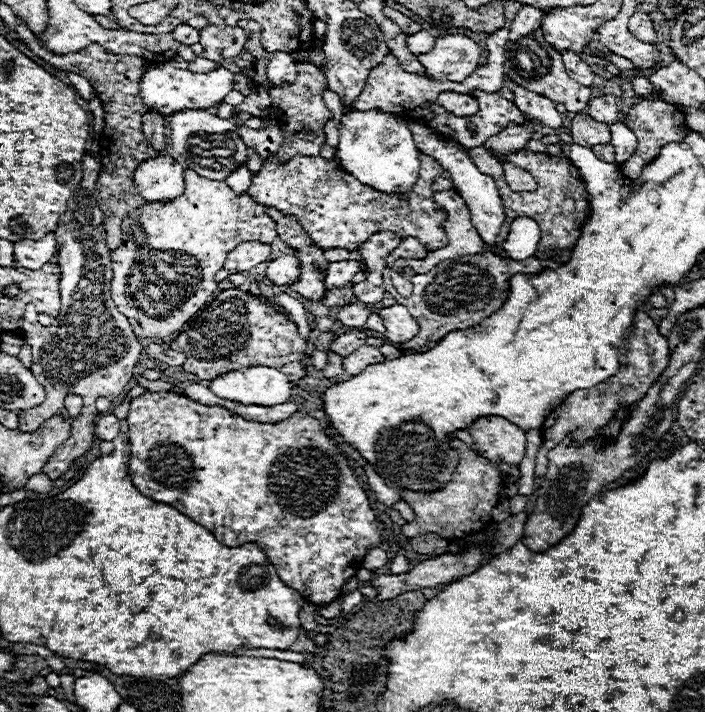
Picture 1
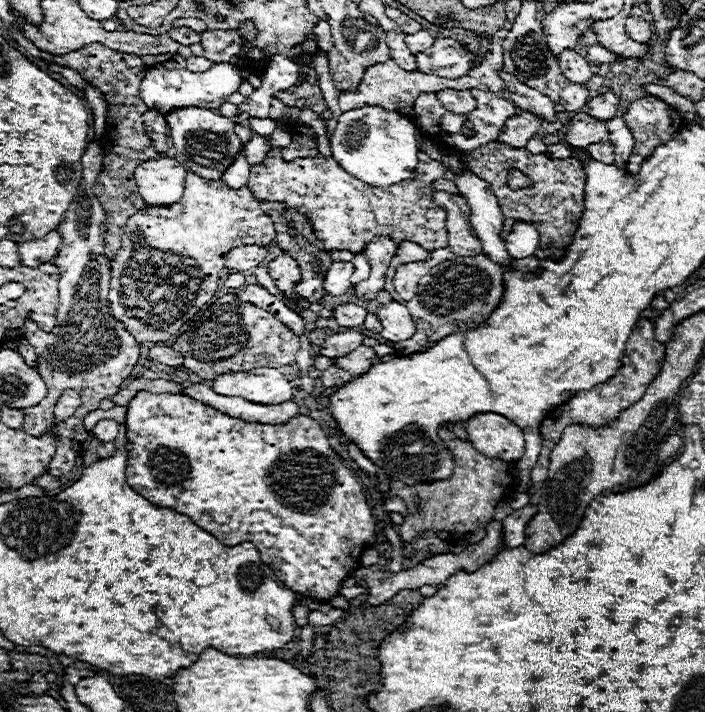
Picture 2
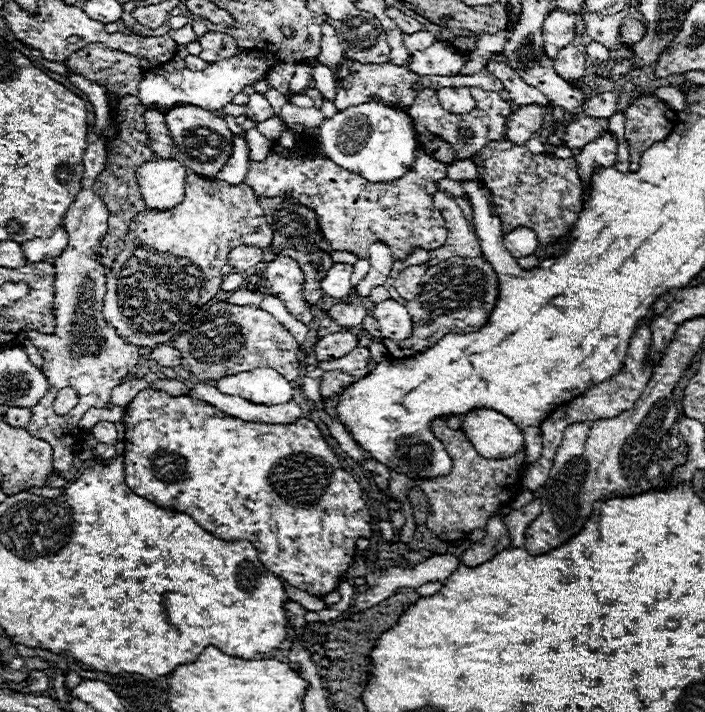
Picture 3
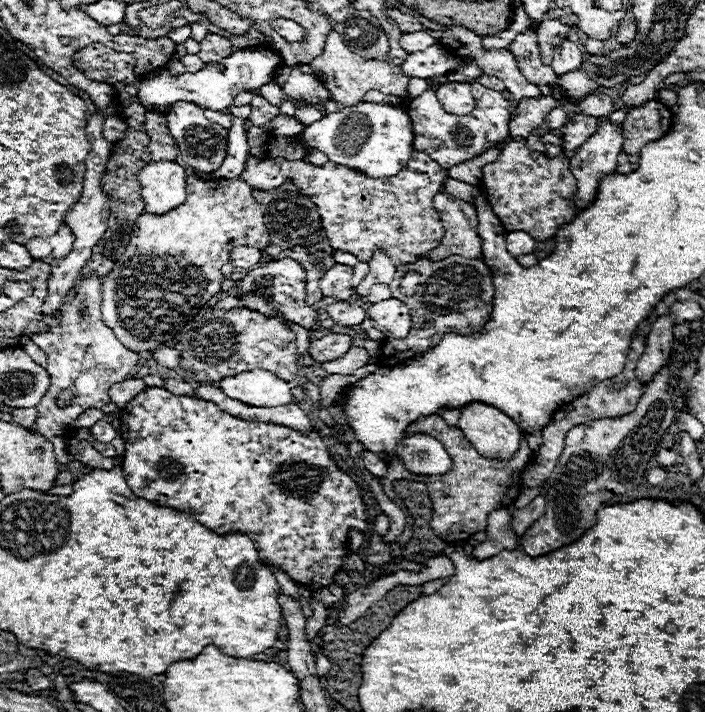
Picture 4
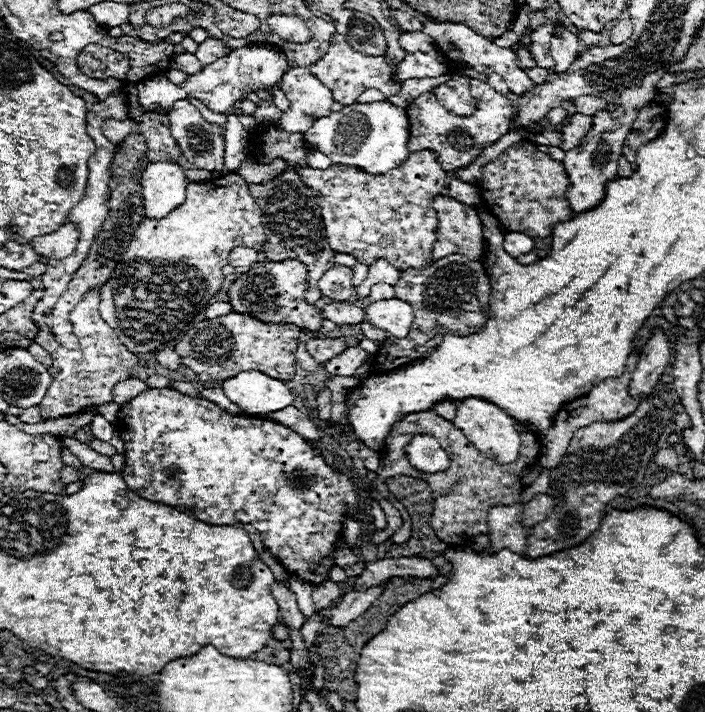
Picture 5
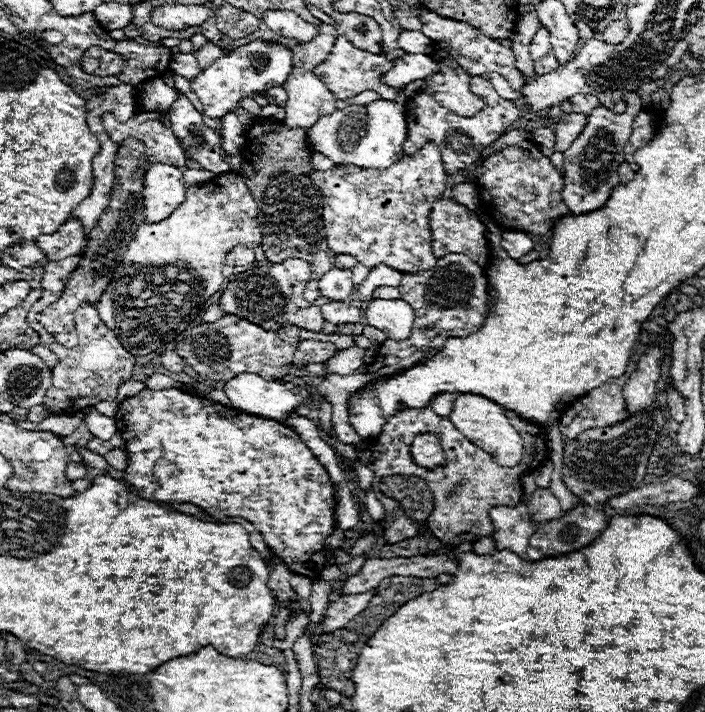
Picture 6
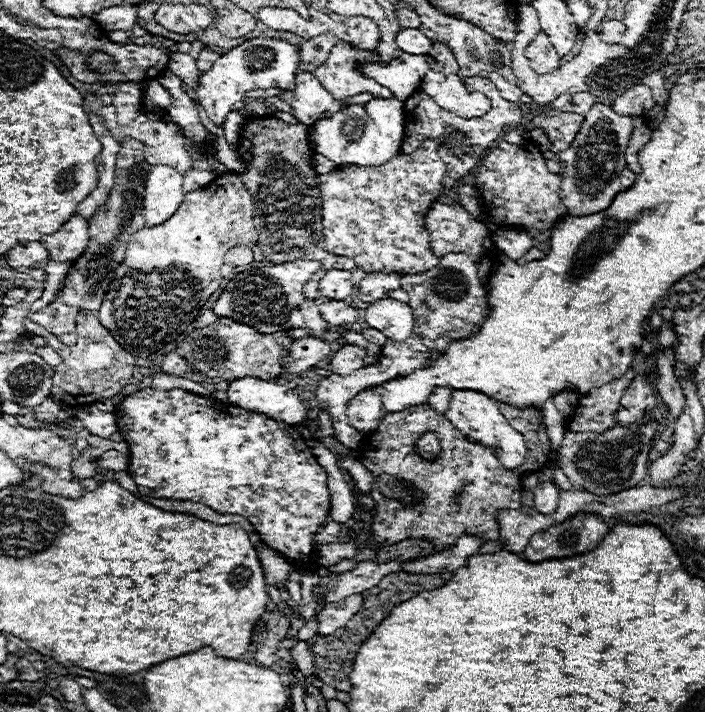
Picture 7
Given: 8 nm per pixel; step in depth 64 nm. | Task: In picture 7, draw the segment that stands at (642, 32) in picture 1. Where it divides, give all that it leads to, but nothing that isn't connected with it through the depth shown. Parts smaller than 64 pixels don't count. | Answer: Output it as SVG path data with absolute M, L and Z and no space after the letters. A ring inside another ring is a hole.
M608 20L608 22L602 22L600 24L600 30L598 30L598 36L602 42L606 44L618 44L622 34L624 34L624 24L618 22L618 20Z

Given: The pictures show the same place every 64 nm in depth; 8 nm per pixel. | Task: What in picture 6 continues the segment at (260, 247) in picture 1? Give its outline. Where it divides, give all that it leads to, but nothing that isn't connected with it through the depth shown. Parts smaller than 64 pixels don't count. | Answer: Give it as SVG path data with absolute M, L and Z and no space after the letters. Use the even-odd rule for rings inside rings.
M242 245L234 246L226 256L228 266L248 266L252 262L254 262L254 250Z

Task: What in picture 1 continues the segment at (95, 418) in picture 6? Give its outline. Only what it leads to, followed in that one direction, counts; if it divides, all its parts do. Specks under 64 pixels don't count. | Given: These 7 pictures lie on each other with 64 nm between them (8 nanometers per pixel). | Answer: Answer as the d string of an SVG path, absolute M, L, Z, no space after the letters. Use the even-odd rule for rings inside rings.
M104 414L104 416L96 422L94 432L96 432L96 436L98 436L100 440L114 440L114 438L118 436L118 432L120 432L120 422L118 422L118 418L112 416L112 414Z

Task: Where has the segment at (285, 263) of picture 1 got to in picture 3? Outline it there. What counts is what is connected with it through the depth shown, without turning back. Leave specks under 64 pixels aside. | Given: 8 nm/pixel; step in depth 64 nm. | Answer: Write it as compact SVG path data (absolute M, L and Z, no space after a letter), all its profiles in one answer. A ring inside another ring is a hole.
M276 258L266 264L264 270L248 276L248 288L268 292L270 296L284 302L286 310L300 320L302 324L312 324L312 308L302 296L304 274L296 260L292 258Z

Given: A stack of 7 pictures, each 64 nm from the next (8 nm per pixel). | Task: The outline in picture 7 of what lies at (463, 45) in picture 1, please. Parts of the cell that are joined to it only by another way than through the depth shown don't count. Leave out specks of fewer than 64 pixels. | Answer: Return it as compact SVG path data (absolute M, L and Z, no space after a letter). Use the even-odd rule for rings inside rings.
M402 54L390 62L366 62L358 66L360 72L368 78L374 78L380 86L388 88L398 100L406 100L418 88L430 64L424 56Z

